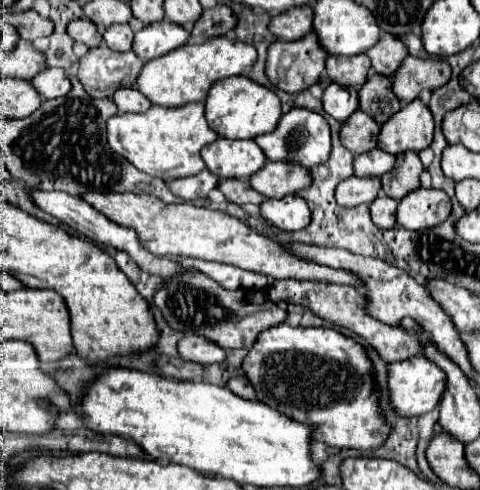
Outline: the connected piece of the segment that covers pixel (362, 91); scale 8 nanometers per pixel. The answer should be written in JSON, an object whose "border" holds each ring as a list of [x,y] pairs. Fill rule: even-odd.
{"border":[[[371,72],[367,76],[367,84],[359,88],[359,110],[363,110],[375,122],[381,124],[399,108],[401,108],[401,102],[391,90],[391,80]]]}

